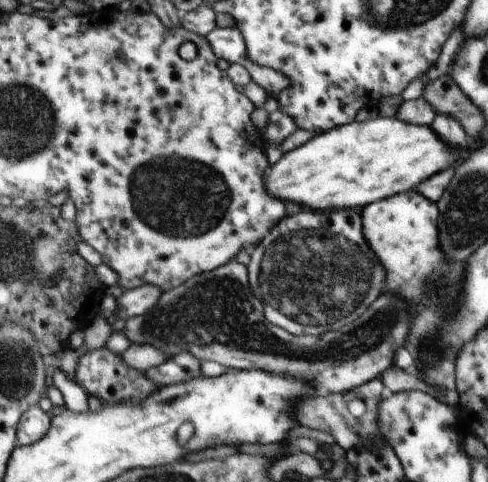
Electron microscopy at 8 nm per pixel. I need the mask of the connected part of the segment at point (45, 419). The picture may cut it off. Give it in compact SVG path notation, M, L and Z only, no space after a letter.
M32 405L24 412L17 426L18 446L31 445L44 438L51 425L51 416L43 412L40 405Z

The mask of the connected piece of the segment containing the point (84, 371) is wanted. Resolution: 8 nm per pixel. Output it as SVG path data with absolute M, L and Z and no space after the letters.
M106 347L92 349L79 356L75 370L75 381L87 392L88 396L96 396L102 405L138 405L152 392L156 392L156 383L149 381L142 371L127 365L122 354L109 351Z

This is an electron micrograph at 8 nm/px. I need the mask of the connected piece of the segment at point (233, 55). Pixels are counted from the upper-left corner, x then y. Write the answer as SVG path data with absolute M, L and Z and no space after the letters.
M216 27L206 36L210 43L212 52L217 58L224 58L229 64L243 64L247 56L246 45L242 33L235 27L219 28Z

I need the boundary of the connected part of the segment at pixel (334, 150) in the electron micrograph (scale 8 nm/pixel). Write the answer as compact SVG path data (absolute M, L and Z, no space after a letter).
M380 117L363 122L352 121L339 127L315 134L302 146L288 151L281 159L269 165L264 176L265 188L270 196L284 204L292 202L304 209L332 210L332 208L362 208L376 201L408 192L418 182L432 174L456 165L468 152L452 148L438 138L431 127L411 125L396 117Z

